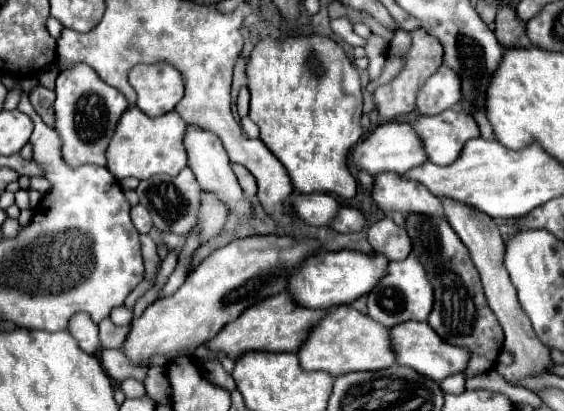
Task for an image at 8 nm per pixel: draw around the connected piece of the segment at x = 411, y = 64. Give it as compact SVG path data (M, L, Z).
M414 31L412 41L414 41L412 49L406 55L406 65L400 71L400 75L394 81L390 81L388 85L378 87L376 93L374 93L374 105L376 105L376 109L378 109L378 113L380 113L380 117L384 121L392 121L392 119L396 119L400 115L412 113L416 109L416 93L418 93L418 89L442 65L442 43L436 37L430 37L430 33L426 33L426 31Z

